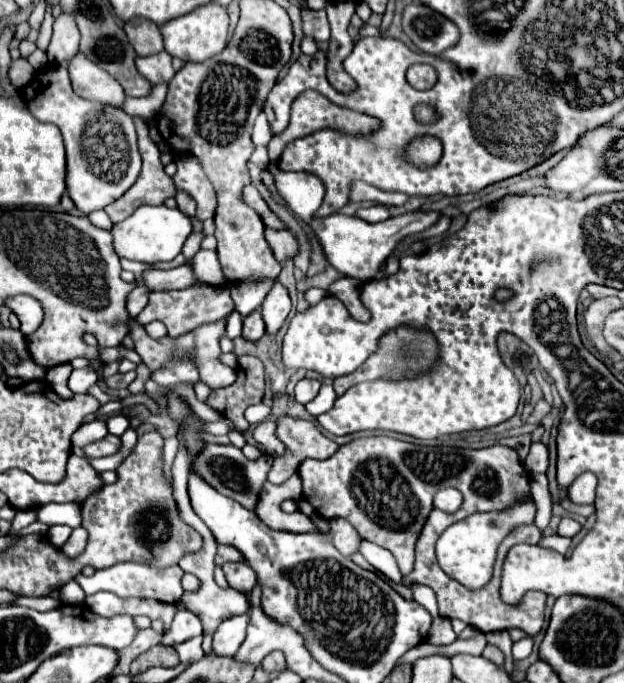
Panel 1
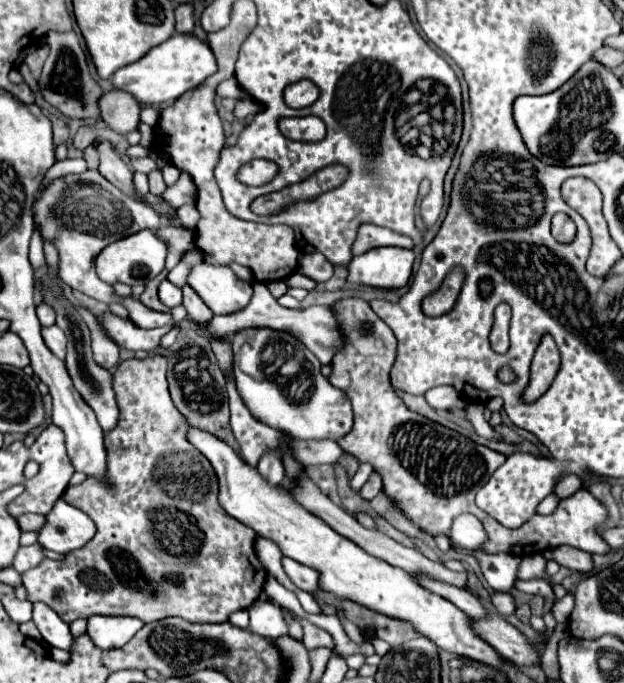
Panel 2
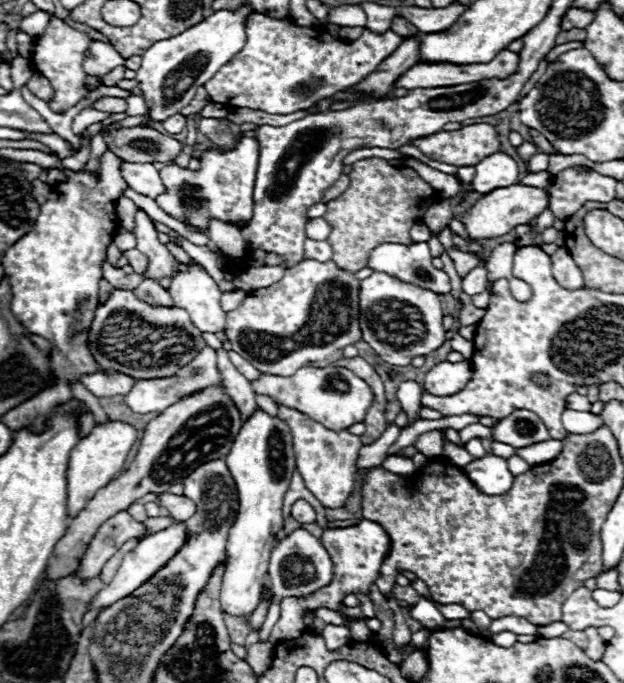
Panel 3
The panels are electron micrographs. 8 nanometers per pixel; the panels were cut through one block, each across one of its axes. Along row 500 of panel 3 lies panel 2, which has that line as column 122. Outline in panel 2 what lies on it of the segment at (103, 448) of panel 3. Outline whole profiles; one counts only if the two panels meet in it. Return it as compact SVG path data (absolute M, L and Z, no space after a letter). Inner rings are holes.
M172 34L168 42L162 42L160 46L148 50L148 54L144 54L144 58L140 58L138 62L116 70L112 82L116 88L126 88L130 94L134 94L142 106L156 106L162 102L174 102L180 94L196 88L214 72L216 58L208 42L196 38L194 34Z

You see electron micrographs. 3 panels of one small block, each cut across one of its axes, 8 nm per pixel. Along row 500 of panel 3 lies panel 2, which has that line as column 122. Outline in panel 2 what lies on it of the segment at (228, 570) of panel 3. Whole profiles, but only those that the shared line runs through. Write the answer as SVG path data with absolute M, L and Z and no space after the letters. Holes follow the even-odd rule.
M140 230L138 234L126 236L124 240L106 246L96 258L96 272L100 280L108 284L122 282L128 286L136 286L156 278L164 270L164 260L166 260L166 244L152 230Z

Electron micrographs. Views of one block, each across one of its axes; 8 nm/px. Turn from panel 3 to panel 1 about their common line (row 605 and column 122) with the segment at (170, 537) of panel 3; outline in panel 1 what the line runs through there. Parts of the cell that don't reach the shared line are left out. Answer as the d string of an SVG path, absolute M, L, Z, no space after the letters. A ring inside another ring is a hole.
M76 54L70 64L70 80L72 88L80 98L88 98L92 102L104 102L104 106L116 106L124 110L124 90L122 86L100 66L88 60L84 54Z

